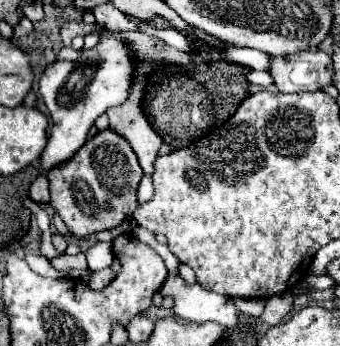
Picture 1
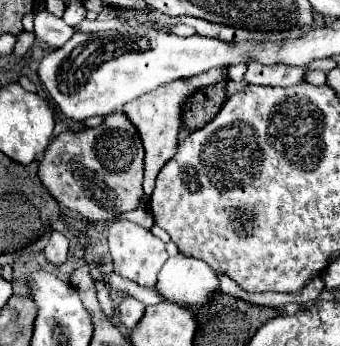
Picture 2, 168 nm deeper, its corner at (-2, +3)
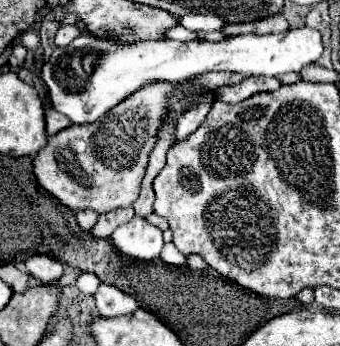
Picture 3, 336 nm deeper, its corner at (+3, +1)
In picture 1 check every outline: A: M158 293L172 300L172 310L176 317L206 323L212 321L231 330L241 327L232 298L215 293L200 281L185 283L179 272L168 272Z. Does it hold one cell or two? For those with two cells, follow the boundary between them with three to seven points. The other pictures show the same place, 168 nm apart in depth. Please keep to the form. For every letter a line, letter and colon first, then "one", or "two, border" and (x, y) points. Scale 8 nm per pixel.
A: one

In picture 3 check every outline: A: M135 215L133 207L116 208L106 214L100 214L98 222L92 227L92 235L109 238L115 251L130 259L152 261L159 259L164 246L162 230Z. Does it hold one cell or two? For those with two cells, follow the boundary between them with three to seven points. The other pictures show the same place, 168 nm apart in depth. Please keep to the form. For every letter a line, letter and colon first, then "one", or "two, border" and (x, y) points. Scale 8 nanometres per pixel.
A: two, border (135, 215), (117, 226), (109, 238)

